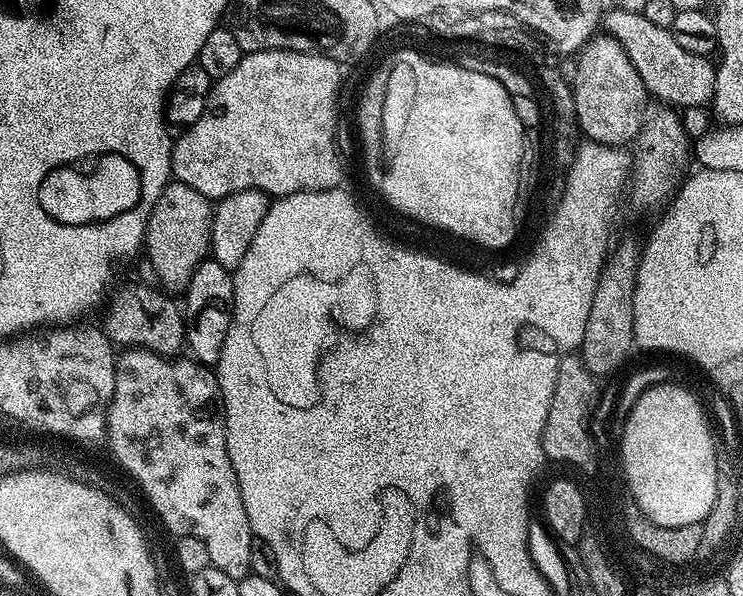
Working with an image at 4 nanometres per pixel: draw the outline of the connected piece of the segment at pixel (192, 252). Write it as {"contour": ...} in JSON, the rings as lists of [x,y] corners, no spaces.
{"contour":[[[179,182],[168,183],[158,202],[154,202],[154,210],[144,231],[143,251],[148,252],[148,260],[157,278],[165,284],[165,289],[187,289],[194,270],[209,255],[213,211],[213,201],[198,194],[198,190]]]}

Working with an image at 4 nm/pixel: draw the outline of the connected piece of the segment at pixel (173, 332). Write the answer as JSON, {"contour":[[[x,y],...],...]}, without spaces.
{"contour":[[[130,288],[117,298],[112,312],[104,324],[102,323],[103,331],[107,332],[108,339],[112,341],[113,345],[120,346],[120,344],[125,344],[123,347],[128,350],[145,348],[147,352],[153,352],[167,358],[176,358],[181,355],[182,349],[186,344],[184,339],[184,313],[179,303],[175,304],[170,297],[163,296],[163,294],[168,294],[163,291],[160,292],[155,292],[152,288]]]}

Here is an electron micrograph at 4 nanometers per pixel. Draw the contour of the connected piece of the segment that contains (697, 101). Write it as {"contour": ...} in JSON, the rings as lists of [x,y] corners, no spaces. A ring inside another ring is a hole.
{"contour":[[[617,7],[605,11],[602,28],[626,50],[649,97],[676,110],[698,108],[711,101],[716,89],[716,68],[713,61],[698,54],[690,54],[690,50],[682,50],[669,29],[654,26],[654,22],[650,22],[650,18],[646,18],[643,12],[631,12]]]}

